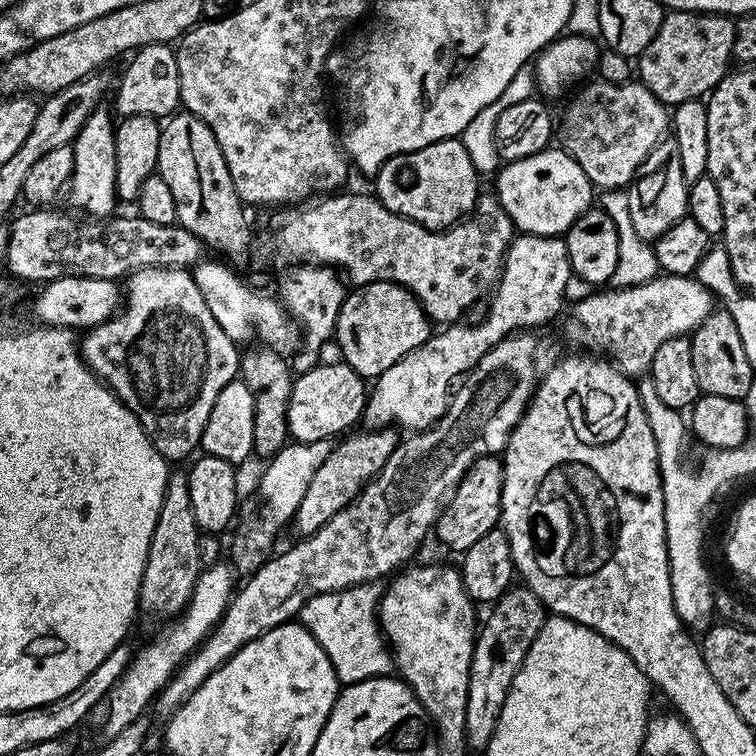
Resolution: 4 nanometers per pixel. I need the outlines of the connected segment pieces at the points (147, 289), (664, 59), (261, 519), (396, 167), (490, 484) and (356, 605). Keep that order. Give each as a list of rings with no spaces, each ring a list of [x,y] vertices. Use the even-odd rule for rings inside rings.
[[[143,268],[132,273],[126,280],[126,299],[116,315],[111,320],[95,324],[94,327],[87,329],[83,336],[78,347],[85,364],[136,415],[142,430],[146,430],[146,434],[152,440],[158,454],[162,454],[164,459],[169,462],[175,462],[175,460],[186,459],[192,451],[197,451],[200,448],[200,439],[202,438],[202,430],[206,426],[206,418],[210,418],[210,410],[214,410],[214,402],[217,400],[218,394],[222,394],[222,386],[226,386],[231,380],[237,379],[240,371],[241,353],[238,351],[237,344],[230,338],[226,338],[226,330],[222,330],[222,326],[218,326],[214,314],[210,314],[206,301],[202,298],[202,290],[198,290],[191,271],[183,268]]]
[[[669,11],[654,42],[638,58],[638,80],[666,106],[707,97],[723,76],[727,76],[734,57],[736,20],[719,12]]]
[[[331,439],[301,444],[289,442],[284,449],[267,461],[264,473],[256,484],[256,505],[239,513],[235,525],[236,537],[232,540],[232,557],[230,563],[241,577],[247,578],[272,559],[277,547],[276,535],[284,527],[293,523],[298,506],[302,502],[302,494],[306,494],[306,486],[310,486],[310,478],[330,458],[334,444]],[[240,522],[240,525],[238,525]],[[273,547],[273,548],[272,548]],[[241,572],[241,573],[240,573]]]
[[[458,138],[434,142],[430,146],[422,146],[422,150],[401,152],[398,156],[391,156],[374,177],[376,189],[374,195],[381,200],[394,214],[402,218],[410,218],[427,228],[443,230],[451,228],[453,224],[461,223],[475,209],[481,195],[481,173],[477,172],[474,162],[470,162],[470,154],[466,154],[466,146]]]
[[[499,455],[478,458],[470,466],[470,470],[464,475],[456,492],[436,520],[434,536],[446,547],[453,548],[456,554],[462,554],[470,546],[474,546],[474,542],[478,542],[482,534],[497,527],[500,520],[503,481],[504,466]]]
[[[379,583],[356,584],[337,592],[318,594],[302,606],[299,623],[314,634],[314,638],[326,650],[341,685],[357,684],[372,680],[375,676],[387,676],[393,671],[392,653],[380,630],[378,609],[382,588]]]

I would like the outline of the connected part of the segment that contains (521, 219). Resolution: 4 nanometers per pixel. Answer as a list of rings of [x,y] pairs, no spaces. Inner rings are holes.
[[[559,146],[530,154],[521,160],[509,160],[495,173],[494,195],[513,225],[530,236],[563,237],[568,227],[593,203],[594,185],[582,174],[582,166]]]

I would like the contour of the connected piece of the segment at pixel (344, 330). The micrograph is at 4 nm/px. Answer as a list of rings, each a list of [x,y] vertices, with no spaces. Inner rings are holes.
[[[374,282],[353,287],[345,295],[334,340],[340,343],[343,363],[362,377],[375,378],[390,370],[390,366],[410,354],[410,350],[425,344],[433,332],[424,307],[416,301],[413,292],[408,292],[401,284]]]

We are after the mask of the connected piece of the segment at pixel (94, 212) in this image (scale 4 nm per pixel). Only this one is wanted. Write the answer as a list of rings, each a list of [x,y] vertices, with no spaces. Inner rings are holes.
[[[104,106],[97,107],[90,114],[86,126],[72,144],[74,154],[74,170],[72,183],[66,192],[66,200],[76,208],[81,208],[81,213],[92,218],[108,218],[117,211],[118,197],[116,195],[116,130],[114,127],[113,113],[107,112]]]

